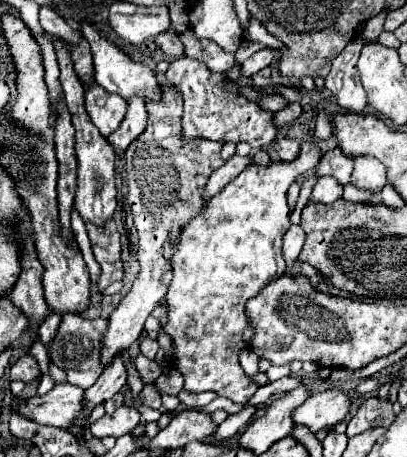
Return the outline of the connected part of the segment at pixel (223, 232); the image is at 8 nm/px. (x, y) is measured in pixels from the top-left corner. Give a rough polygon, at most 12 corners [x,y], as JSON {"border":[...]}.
{"border":[[249,165],[191,219],[165,295],[185,389],[245,403],[245,301],[285,273],[287,189]]}

